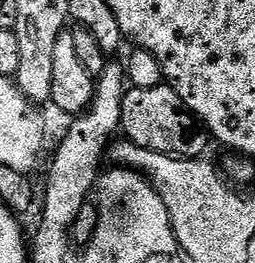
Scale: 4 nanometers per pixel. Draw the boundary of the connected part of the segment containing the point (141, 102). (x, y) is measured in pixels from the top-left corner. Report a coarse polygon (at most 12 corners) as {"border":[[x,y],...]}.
{"border":[[165,82],[128,87],[121,132],[145,150],[202,157],[207,127]]}

